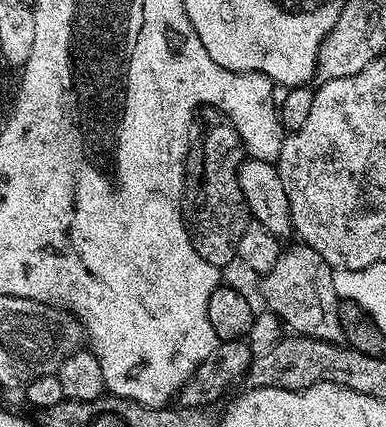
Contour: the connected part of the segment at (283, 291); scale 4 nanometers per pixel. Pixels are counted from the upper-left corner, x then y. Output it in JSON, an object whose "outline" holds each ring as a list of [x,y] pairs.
{"outline":[[[296,244],[290,249],[286,248],[279,255],[275,267],[271,267],[271,271],[260,278],[264,308],[274,313],[281,320],[282,326],[289,328],[290,325],[294,334],[340,342],[343,334],[341,320],[337,314],[339,298],[335,291],[334,268],[310,245]]]}

